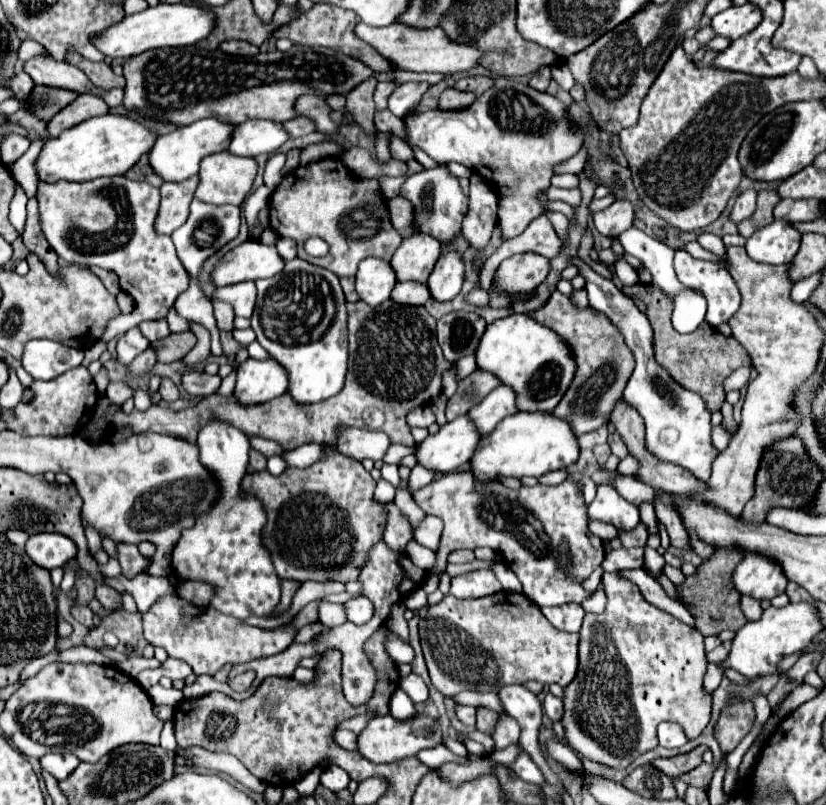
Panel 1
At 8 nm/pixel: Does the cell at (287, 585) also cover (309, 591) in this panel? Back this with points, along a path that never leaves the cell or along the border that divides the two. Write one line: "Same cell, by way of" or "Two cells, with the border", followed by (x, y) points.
Two cells, with the border (271, 617), (278, 617), (281, 613), (284, 613), (286, 610), (288, 610), (292, 598), (300, 589), (301, 583)

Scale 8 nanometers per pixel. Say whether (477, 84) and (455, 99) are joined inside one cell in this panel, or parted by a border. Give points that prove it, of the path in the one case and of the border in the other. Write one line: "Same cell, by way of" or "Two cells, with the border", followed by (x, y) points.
Two cells, with the border (454, 87), (457, 88), (457, 90), (474, 93), (477, 97)

